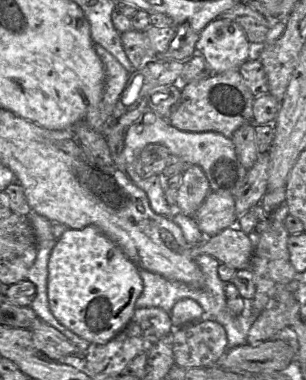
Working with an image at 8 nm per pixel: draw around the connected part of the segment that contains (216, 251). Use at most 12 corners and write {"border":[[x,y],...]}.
{"border":[[230,227],[191,245],[235,270],[249,268],[254,247]]}

